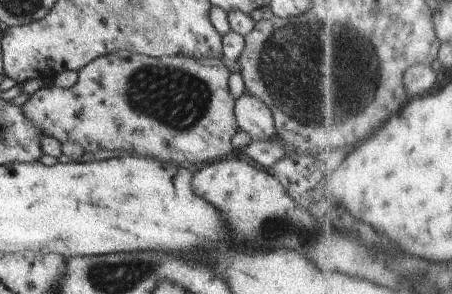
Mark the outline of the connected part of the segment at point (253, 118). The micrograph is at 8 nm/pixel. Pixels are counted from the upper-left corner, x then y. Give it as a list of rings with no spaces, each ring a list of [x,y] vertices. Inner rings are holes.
[[[242,96],[234,102],[234,122],[251,141],[269,141],[276,131],[270,111],[254,97]]]

